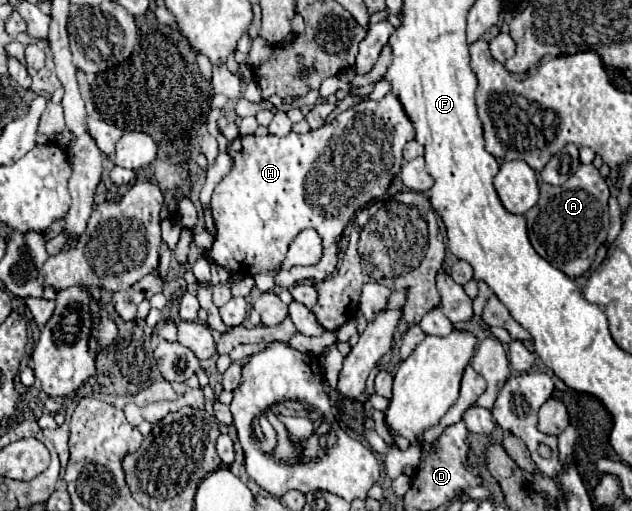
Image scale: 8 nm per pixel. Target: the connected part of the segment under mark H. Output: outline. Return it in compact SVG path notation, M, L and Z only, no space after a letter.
M388 92L382 100L366 100L360 102L346 112L342 112L334 122L324 124L318 130L310 130L308 134L290 132L286 136L256 136L246 134L234 138L228 146L228 156L232 158L232 170L222 178L212 194L212 216L216 224L216 238L212 244L212 260L232 274L256 276L260 272L278 268L286 256L288 244L294 236L304 228L314 228L324 240L324 256L316 266L296 266L296 272L274 272L276 284L280 288L296 286L304 280L322 282L336 270L338 250L342 232L348 220L372 202L376 196L382 196L390 186L392 178L400 172L402 166L402 148L406 142L414 138L414 126L406 116L398 96Z

